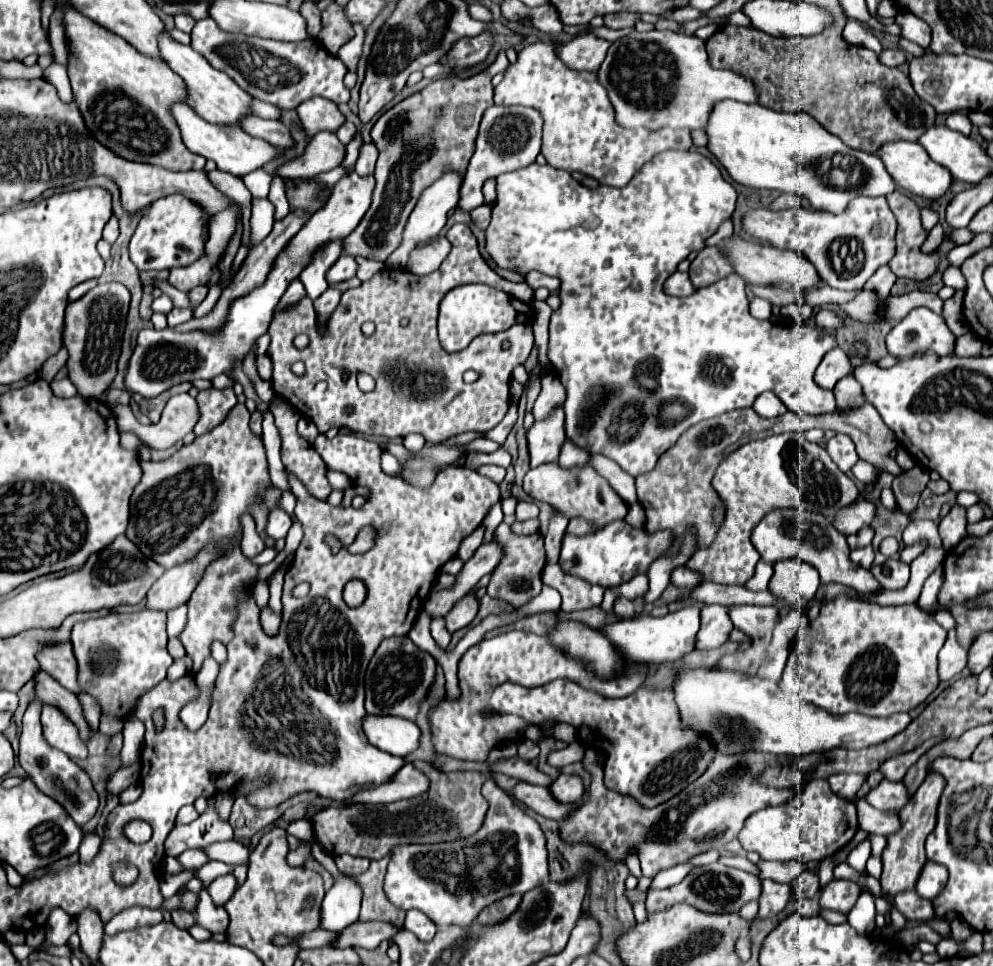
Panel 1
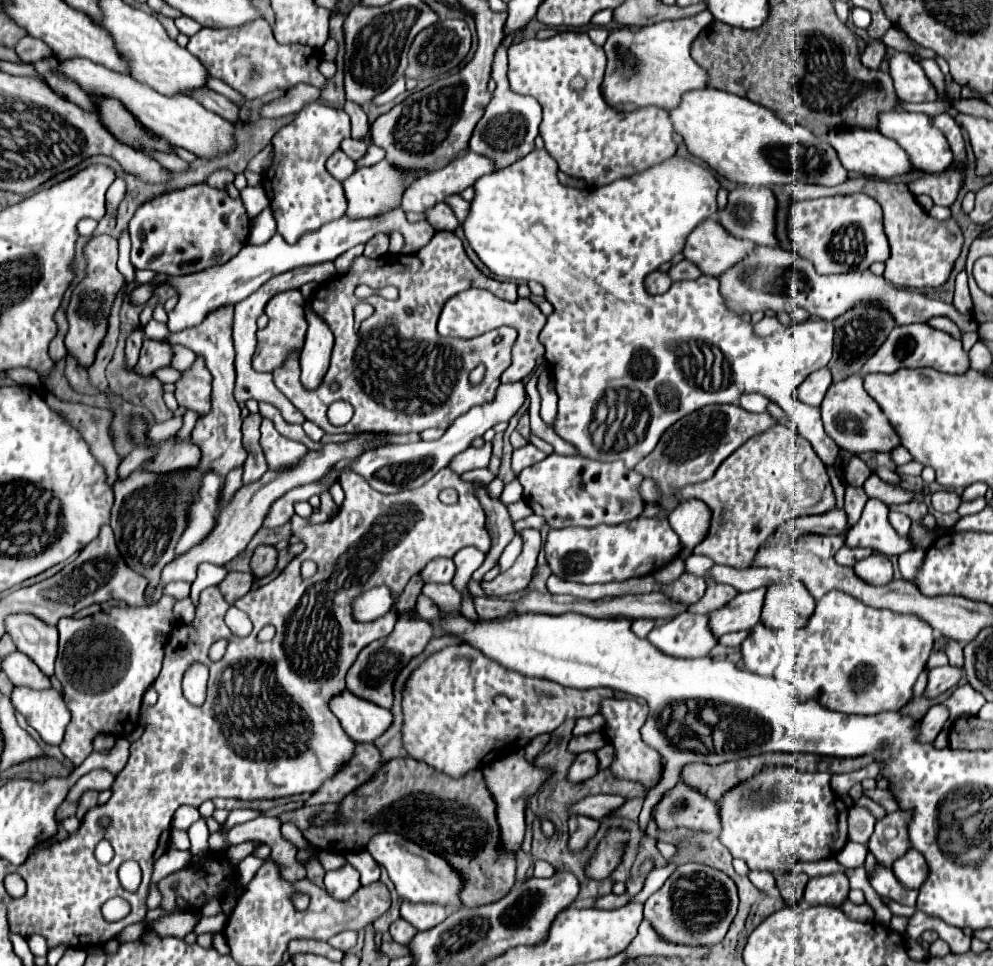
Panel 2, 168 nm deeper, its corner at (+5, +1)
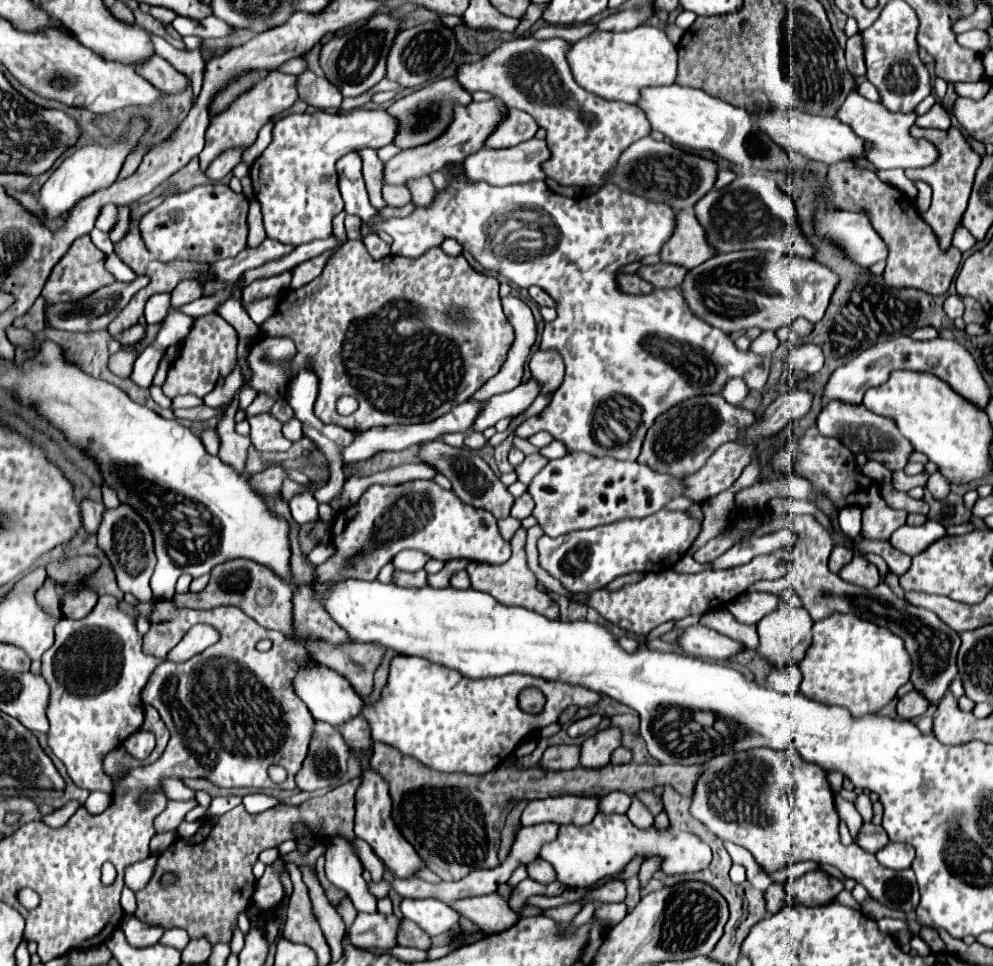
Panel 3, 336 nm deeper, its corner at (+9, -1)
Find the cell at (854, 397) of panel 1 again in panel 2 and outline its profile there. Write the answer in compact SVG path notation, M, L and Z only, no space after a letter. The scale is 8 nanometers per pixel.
M858 372L858 374L852 374L848 378L844 378L844 382L834 382L828 388L826 398L820 406L824 430L840 448L846 448L854 454L860 454L860 452L890 452L894 446L900 444L900 438L890 428L888 420L886 420L886 426L884 426L884 412L868 396L868 392L862 386L862 380L864 380L864 374Z

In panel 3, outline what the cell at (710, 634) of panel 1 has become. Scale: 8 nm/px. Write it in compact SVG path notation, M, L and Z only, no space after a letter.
M750 592L750 594L742 594L738 600L728 604L728 610L742 624L756 624L768 612L776 612L776 608L780 608L780 604L782 604L782 600L778 594Z

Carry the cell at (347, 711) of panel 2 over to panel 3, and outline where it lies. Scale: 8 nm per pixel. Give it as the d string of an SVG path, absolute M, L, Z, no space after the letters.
M312 660L312 664L308 664L308 668L300 668L296 678L294 678L294 690L298 694L298 698L308 706L310 714L316 720L324 720L332 726L340 726L346 720L354 718L360 714L362 708L362 698L356 694L356 690L352 688L352 684L340 676L338 672L334 672L332 668L324 666L324 664L316 664Z

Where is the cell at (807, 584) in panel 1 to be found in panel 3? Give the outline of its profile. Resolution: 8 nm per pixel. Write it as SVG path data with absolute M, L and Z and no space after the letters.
M782 604L774 614L768 614L758 622L758 648L756 652L772 666L772 668L788 668L798 666L800 660L804 660L804 652L808 652L812 644L812 618L806 610L794 608L790 604Z

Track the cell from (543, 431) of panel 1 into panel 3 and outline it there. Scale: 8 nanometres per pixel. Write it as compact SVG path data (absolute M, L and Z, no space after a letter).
M530 454L530 456L526 456L526 460L516 468L518 480L528 486L528 484L532 482L532 478L534 478L546 464L548 464L548 458L544 458L542 454Z

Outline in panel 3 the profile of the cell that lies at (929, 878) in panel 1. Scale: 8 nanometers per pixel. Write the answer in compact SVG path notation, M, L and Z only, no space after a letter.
M890 842L880 852L876 852L876 860L890 870L906 870L914 860L914 848L908 844Z

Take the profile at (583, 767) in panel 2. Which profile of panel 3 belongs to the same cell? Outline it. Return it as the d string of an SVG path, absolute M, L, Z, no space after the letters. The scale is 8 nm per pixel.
M610 726L606 730L596 732L594 736L586 738L582 744L582 756L580 762L584 768L602 768L610 762L612 752L622 744L620 728Z

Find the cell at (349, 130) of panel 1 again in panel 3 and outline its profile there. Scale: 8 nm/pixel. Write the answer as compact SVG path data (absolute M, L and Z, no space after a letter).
M364 148L360 150L362 156L362 174L364 174L364 182L366 190L368 190L368 198L371 205L380 210L386 206L386 202L382 197L382 186L384 186L384 162L378 158L376 150L372 148Z

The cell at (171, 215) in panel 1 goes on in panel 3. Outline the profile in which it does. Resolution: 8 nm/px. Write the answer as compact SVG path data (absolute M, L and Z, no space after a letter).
M210 182L166 198L160 208L154 208L140 220L140 232L148 250L160 262L190 260L214 264L216 260L232 258L246 248L246 216L248 200L244 194L232 192L226 184Z

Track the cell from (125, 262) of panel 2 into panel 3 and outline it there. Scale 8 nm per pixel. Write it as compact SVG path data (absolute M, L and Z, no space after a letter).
M104 204L104 206L100 208L98 218L96 218L98 228L104 230L104 232L108 232L114 222L116 222L116 206L114 206L114 204Z

